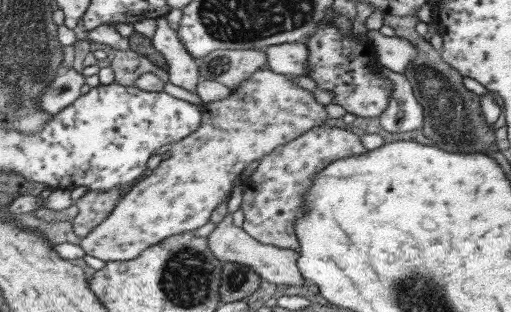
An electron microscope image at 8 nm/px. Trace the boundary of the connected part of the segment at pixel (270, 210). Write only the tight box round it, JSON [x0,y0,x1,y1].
[239,125,365,253]

